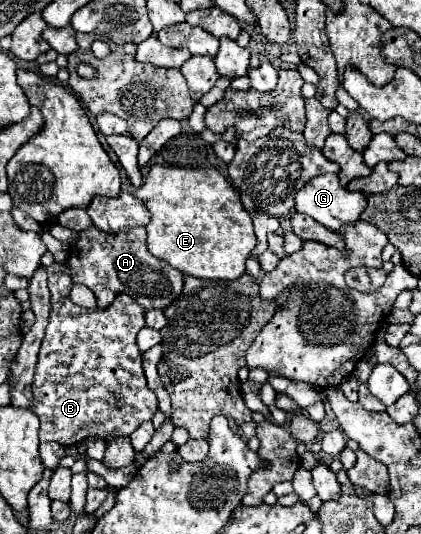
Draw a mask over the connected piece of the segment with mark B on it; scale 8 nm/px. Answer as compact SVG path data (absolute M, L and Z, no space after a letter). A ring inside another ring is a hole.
M49 276L51 290L51 318L45 338L39 350L39 362L35 368L35 380L31 384L33 400L31 412L37 414L41 428L41 442L59 442L61 446L77 446L79 442L97 436L113 440L117 436L129 436L141 424L153 418L157 412L157 396L147 388L141 368L141 352L135 336L145 326L145 310L129 296L119 296L107 310L89 310L75 306L67 296L67 276Z

